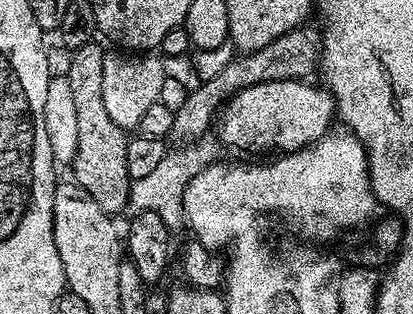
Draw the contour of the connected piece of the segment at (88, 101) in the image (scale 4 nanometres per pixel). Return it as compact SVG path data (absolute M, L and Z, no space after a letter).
M97 42L85 44L72 49L71 68L68 74L71 82L71 95L75 102L75 119L79 130L79 146L71 165L72 179L104 212L117 214L129 202L129 185L127 174L127 146L130 137L126 129L116 125L106 111L103 102L103 62L106 49L101 49Z

